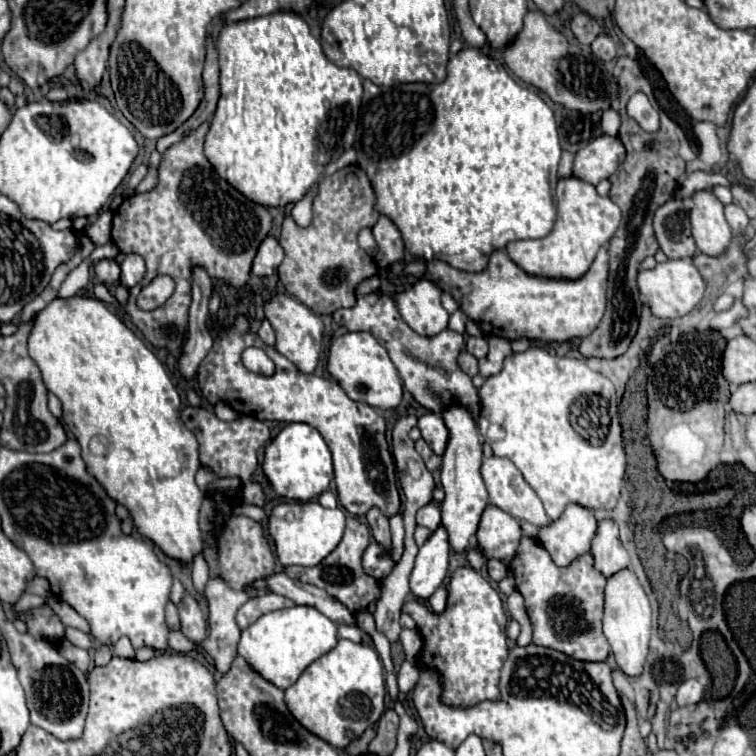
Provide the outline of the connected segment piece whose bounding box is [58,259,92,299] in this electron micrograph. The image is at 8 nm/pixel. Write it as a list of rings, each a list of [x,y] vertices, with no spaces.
[[[86,259],[86,261],[82,261],[82,263],[66,277],[66,281],[62,283],[62,287],[60,287],[60,291],[58,291],[58,297],[60,297],[60,299],[70,299],[70,297],[74,297],[76,293],[82,293],[82,291],[86,289],[86,285],[88,285],[88,281],[90,281],[90,265],[92,265],[92,261]]]

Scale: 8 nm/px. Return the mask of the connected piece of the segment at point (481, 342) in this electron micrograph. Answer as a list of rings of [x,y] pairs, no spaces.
[[[470,337],[468,343],[466,343],[466,349],[468,349],[474,357],[478,357],[478,359],[482,359],[482,357],[488,355],[488,343],[486,343],[484,337]]]

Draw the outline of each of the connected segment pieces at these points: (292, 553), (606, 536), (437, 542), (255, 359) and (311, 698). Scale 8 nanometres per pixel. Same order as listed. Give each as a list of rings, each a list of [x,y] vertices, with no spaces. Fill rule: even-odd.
[[[318,501],[280,503],[274,507],[268,523],[270,523],[270,535],[276,543],[276,555],[284,567],[286,565],[314,567],[342,541],[346,529],[346,515],[340,507],[326,509]]]
[[[614,521],[598,523],[598,531],[596,531],[590,553],[594,557],[594,567],[606,579],[610,579],[614,573],[630,565],[630,557],[618,539],[618,525]]]
[[[438,527],[416,555],[416,563],[410,575],[410,591],[414,597],[426,601],[442,585],[448,571],[448,557],[448,535],[444,527]]]
[[[248,347],[242,353],[242,361],[244,367],[250,371],[262,371],[262,373],[274,373],[274,363],[266,357],[266,353],[262,349],[256,347]]]
[[[340,639],[338,645],[316,659],[300,679],[286,689],[286,705],[294,719],[336,749],[346,749],[384,713],[384,667],[374,647]]]

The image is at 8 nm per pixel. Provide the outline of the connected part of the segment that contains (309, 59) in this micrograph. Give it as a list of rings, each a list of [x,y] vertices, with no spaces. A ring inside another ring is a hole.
[[[278,11],[268,17],[256,17],[256,19],[228,23],[228,25],[224,25],[224,29],[220,31],[220,35],[216,39],[216,49],[218,49],[218,61],[220,61],[220,101],[218,101],[214,119],[210,123],[210,131],[206,135],[204,155],[208,157],[208,161],[212,163],[212,167],[216,169],[216,173],[222,179],[226,179],[232,187],[236,187],[246,199],[250,199],[254,203],[260,203],[264,207],[284,207],[288,203],[300,201],[308,193],[310,185],[314,185],[320,179],[322,167],[336,161],[354,143],[354,135],[356,135],[356,127],[358,127],[358,109],[360,109],[360,99],[362,99],[360,75],[354,69],[344,69],[344,67],[338,67],[332,61],[328,61],[320,43],[312,37],[306,21],[302,21],[302,17],[298,17],[298,15],[292,15],[292,11]]]

